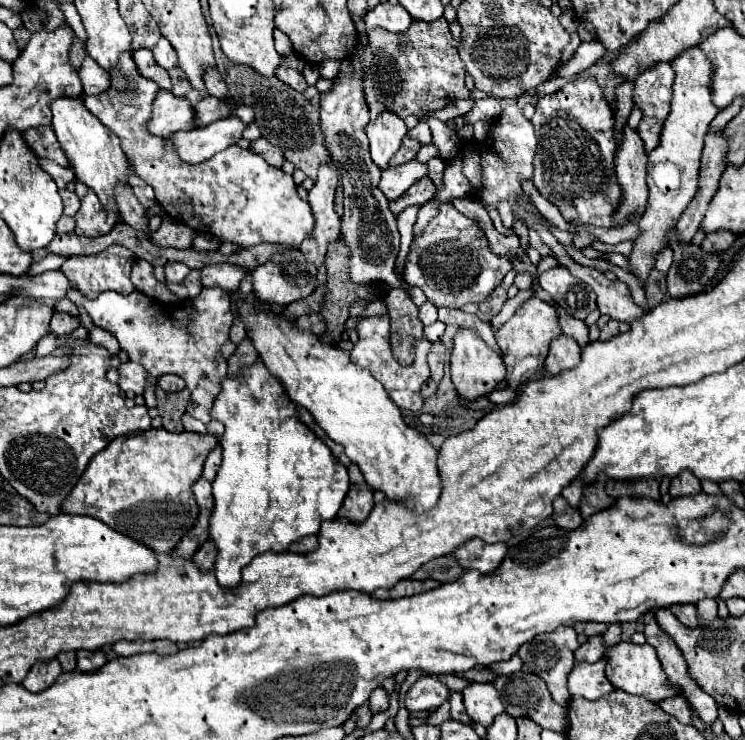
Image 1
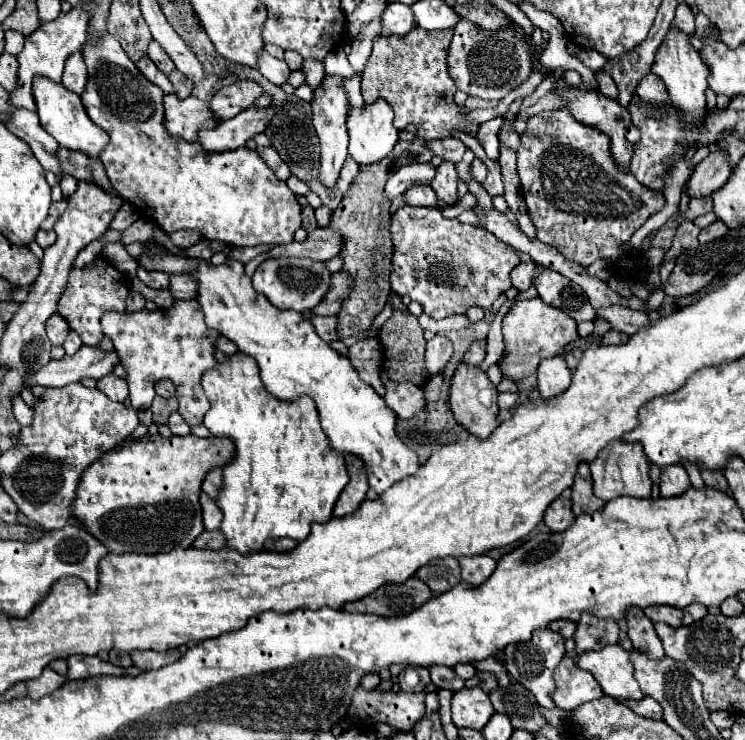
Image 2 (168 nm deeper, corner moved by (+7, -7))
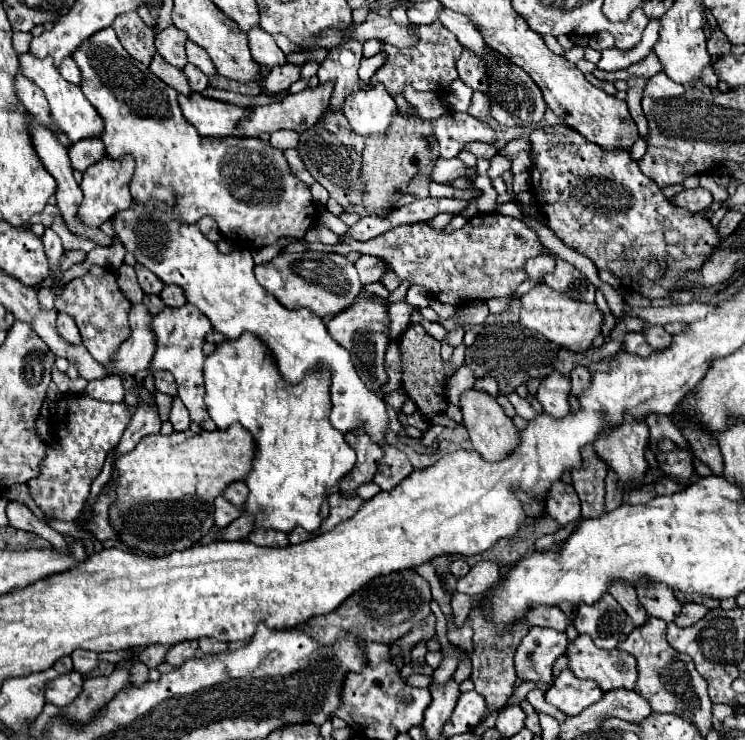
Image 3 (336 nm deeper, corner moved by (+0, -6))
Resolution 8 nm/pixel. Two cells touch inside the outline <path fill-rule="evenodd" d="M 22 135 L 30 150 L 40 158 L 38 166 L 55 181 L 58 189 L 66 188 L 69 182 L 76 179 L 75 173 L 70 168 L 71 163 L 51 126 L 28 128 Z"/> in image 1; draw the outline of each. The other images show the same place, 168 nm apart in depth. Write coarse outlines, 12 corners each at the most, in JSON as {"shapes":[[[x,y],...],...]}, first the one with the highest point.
{"shapes":[[[51,126],[22,135],[38,158],[71,167]],[[39,160],[40,169],[55,181],[58,189],[76,179],[70,167],[54,160]]]}

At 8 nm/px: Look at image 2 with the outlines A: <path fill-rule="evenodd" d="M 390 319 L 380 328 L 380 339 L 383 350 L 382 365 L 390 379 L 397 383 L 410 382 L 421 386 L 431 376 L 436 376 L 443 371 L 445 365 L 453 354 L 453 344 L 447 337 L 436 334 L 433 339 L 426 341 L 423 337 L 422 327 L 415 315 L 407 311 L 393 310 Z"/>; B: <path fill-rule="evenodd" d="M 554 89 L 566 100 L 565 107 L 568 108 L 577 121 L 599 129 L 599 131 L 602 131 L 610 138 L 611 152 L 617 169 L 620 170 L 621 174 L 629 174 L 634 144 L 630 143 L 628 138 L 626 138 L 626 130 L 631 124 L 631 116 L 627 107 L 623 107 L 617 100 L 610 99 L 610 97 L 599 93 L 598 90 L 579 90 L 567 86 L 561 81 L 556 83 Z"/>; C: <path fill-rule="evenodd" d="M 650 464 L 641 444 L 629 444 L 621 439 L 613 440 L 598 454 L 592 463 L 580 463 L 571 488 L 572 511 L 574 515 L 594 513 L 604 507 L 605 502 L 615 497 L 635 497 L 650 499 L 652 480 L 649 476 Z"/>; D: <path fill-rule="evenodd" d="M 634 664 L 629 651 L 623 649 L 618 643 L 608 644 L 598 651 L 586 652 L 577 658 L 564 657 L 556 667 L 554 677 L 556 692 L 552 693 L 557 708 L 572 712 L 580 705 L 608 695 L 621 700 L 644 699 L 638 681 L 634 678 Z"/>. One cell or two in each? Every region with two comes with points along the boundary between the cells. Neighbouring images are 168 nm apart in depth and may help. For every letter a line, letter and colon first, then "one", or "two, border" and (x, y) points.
A: two, border (427, 341), (424, 346), (423, 362), (430, 376)
B: one
C: two, border (589, 464), (593, 494), (604, 502)
D: two, border (575, 659), (575, 664), (579, 668), (587, 670), (604, 693)

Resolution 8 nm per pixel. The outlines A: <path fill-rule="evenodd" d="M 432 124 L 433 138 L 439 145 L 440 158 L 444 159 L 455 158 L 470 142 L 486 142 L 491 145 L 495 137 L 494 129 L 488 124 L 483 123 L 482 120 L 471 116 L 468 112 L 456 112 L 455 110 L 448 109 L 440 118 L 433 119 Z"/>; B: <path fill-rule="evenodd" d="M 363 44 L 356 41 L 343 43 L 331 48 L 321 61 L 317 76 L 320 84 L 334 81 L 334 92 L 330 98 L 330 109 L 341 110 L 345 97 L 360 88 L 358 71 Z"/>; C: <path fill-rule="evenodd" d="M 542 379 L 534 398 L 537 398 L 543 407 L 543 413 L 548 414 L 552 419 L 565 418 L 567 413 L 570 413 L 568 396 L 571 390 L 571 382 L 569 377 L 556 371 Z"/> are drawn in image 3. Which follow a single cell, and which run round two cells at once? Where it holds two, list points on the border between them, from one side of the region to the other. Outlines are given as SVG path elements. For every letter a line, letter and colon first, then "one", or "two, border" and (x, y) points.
A: one
B: one
C: one

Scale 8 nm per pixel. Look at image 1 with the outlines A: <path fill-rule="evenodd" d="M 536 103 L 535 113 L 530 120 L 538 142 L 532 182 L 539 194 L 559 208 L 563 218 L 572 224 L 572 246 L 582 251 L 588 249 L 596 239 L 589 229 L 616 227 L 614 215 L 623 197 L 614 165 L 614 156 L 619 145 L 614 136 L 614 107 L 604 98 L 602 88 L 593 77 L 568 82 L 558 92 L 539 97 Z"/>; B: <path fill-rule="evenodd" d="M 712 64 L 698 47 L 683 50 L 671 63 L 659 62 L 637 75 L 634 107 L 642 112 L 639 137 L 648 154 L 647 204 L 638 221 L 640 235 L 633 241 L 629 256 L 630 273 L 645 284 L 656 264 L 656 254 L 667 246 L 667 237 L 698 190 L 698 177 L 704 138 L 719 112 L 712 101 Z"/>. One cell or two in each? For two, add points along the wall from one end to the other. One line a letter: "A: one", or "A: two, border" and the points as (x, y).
A: one
B: two, border (670, 63), (674, 72), (670, 110), (664, 119), (658, 143), (648, 155)

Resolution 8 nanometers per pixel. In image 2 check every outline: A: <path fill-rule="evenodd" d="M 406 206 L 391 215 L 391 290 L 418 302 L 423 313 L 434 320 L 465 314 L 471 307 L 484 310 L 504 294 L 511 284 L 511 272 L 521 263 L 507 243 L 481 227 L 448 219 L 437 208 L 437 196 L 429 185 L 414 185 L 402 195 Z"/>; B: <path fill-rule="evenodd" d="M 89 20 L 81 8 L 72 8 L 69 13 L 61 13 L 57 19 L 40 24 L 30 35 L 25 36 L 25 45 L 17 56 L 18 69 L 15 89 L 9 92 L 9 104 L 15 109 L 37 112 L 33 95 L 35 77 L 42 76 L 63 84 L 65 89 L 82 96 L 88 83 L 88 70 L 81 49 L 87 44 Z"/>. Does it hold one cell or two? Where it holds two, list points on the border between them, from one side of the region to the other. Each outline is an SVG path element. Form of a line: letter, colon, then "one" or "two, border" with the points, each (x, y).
A: two, border (406, 205), (421, 206), (436, 206)
B: two, border (80, 51), (74, 51), (66, 59), (61, 77), (62, 83)

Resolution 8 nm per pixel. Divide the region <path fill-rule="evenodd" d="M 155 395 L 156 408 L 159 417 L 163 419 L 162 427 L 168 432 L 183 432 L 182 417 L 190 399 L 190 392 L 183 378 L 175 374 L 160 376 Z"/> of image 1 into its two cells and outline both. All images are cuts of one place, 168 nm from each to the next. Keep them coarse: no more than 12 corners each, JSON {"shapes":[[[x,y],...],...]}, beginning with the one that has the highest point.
{"shapes":[[[175,374],[159,377],[158,387],[179,392],[186,387],[183,378]],[[188,388],[155,395],[162,427],[183,432],[182,417],[190,399]]]}

